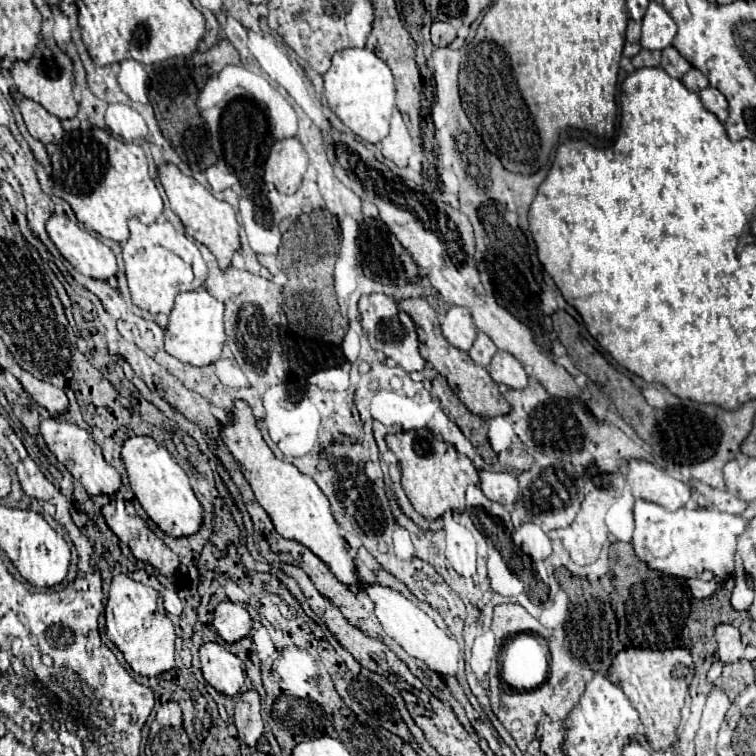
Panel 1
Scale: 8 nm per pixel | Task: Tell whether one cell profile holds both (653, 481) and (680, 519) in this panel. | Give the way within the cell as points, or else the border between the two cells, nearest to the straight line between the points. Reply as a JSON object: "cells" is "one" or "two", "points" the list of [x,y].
{"cells":"two","points":[[675,510],[681,508]]}

